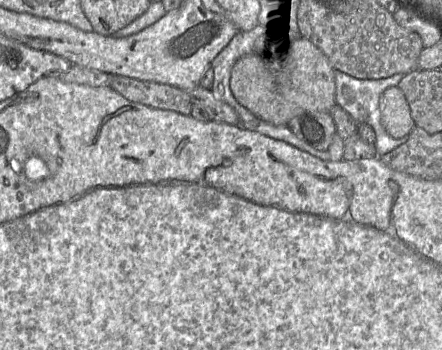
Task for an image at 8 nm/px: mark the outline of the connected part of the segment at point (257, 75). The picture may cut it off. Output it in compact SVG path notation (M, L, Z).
M305 37L270 53L250 53L234 64L230 89L235 99L257 118L274 125L287 125L294 117L307 112L330 112L336 103L335 68L326 55Z

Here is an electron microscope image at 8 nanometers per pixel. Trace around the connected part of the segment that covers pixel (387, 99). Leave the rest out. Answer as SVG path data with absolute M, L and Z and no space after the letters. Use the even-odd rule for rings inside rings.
M398 86L387 88L379 101L380 118L386 132L395 139L410 134L415 127L408 101Z

